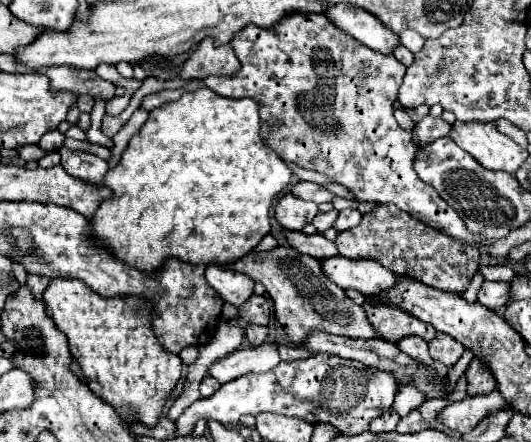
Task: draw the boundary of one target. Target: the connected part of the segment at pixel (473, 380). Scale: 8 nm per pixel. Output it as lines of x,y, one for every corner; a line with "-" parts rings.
473,357
469,369
467,369
467,393
473,395
485,395
491,393
497,385
495,385
495,377
491,377
491,369
487,369
487,365
483,365
483,361
479,361
479,357

